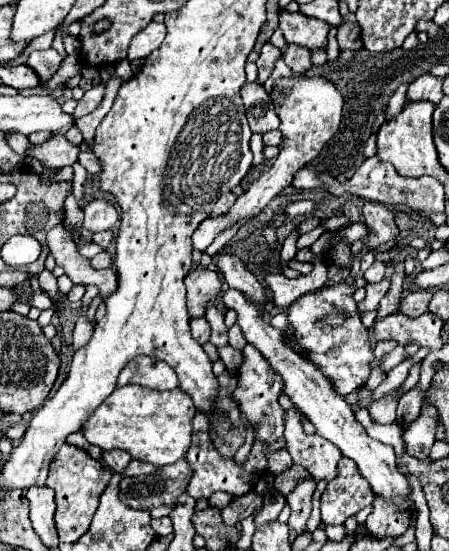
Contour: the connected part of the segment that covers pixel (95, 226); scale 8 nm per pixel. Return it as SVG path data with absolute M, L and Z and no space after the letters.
M94 199L86 203L84 207L84 229L98 233L114 227L114 223L120 219L116 207L106 199Z

